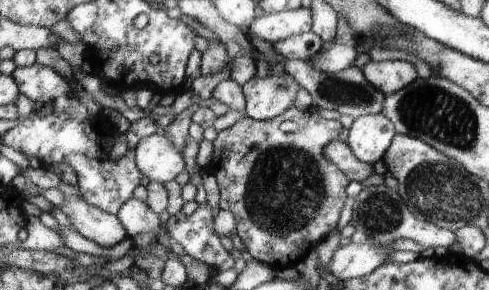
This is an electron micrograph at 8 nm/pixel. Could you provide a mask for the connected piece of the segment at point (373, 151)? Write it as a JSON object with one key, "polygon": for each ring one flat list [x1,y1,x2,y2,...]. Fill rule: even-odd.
{"polygon":[[381,114,360,116,354,120,349,127,347,144,359,161,373,166,386,156,397,134,394,124]]}

